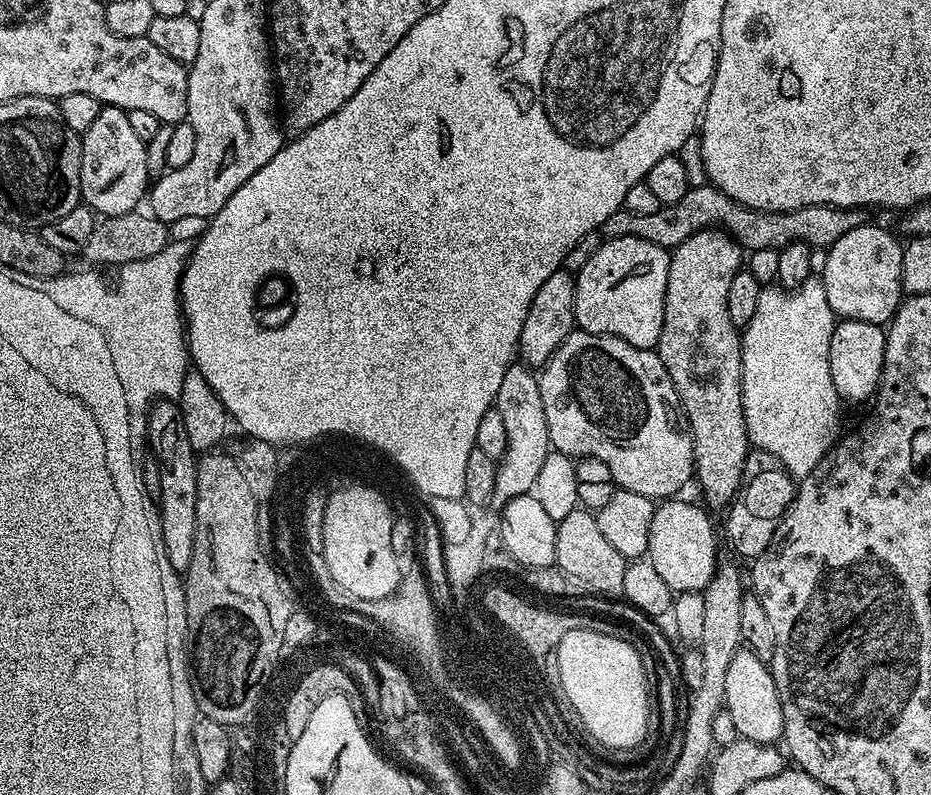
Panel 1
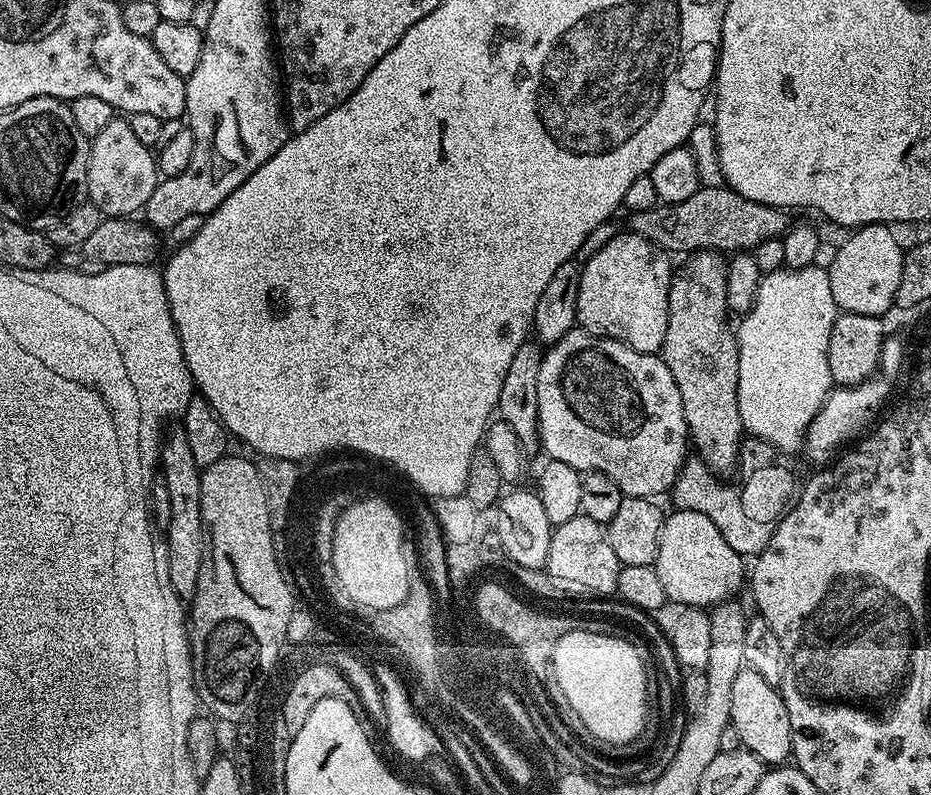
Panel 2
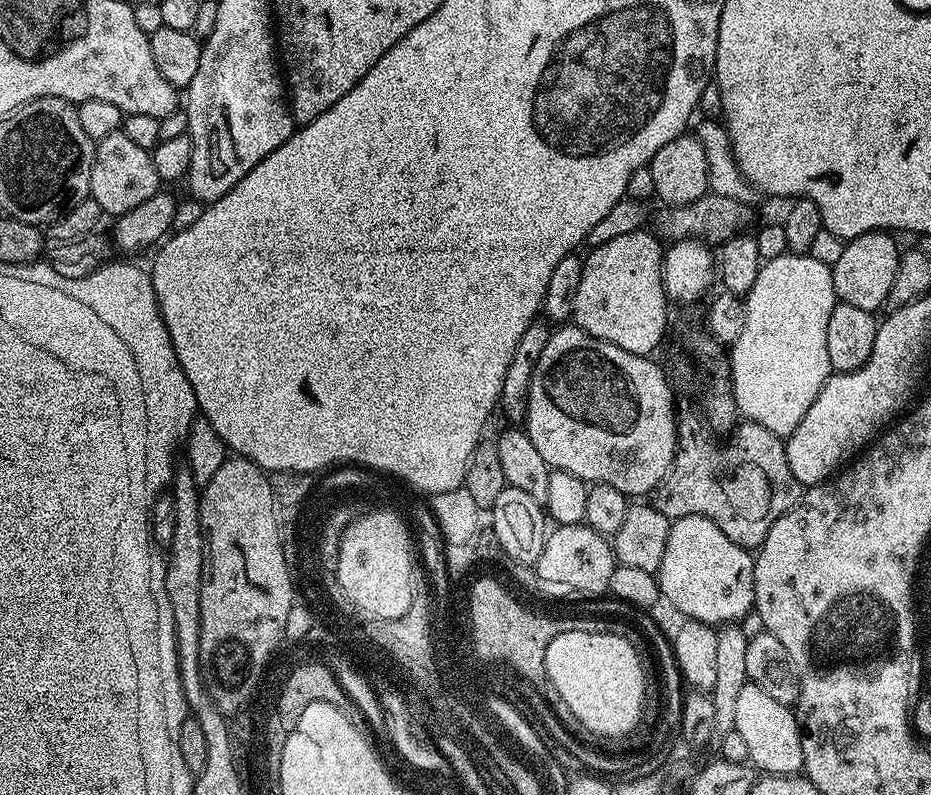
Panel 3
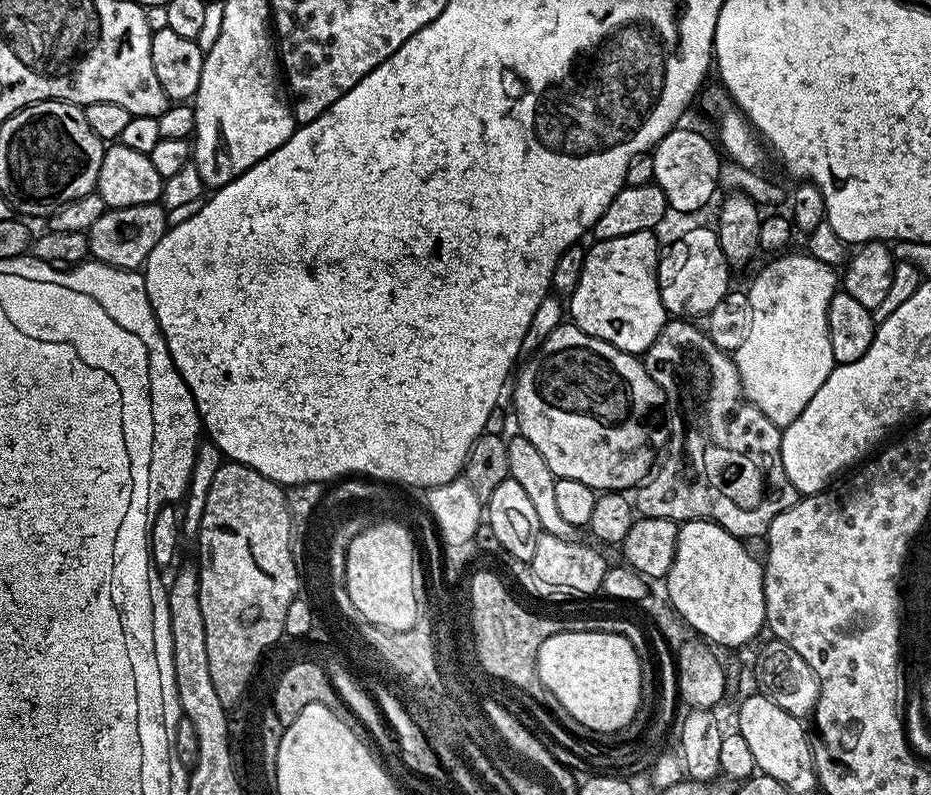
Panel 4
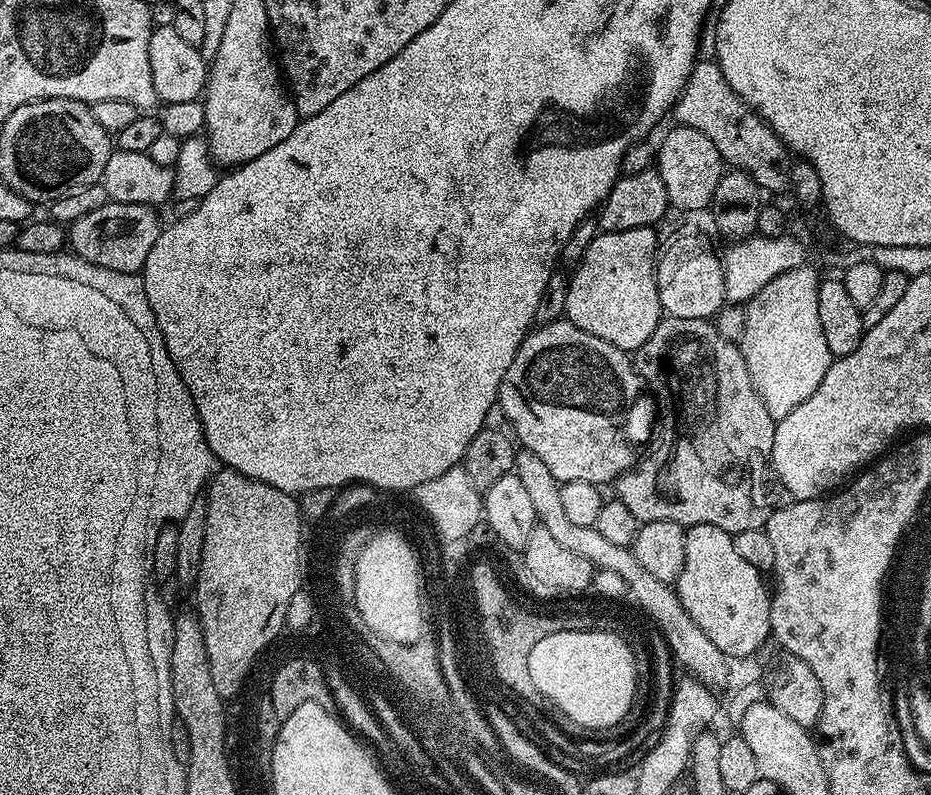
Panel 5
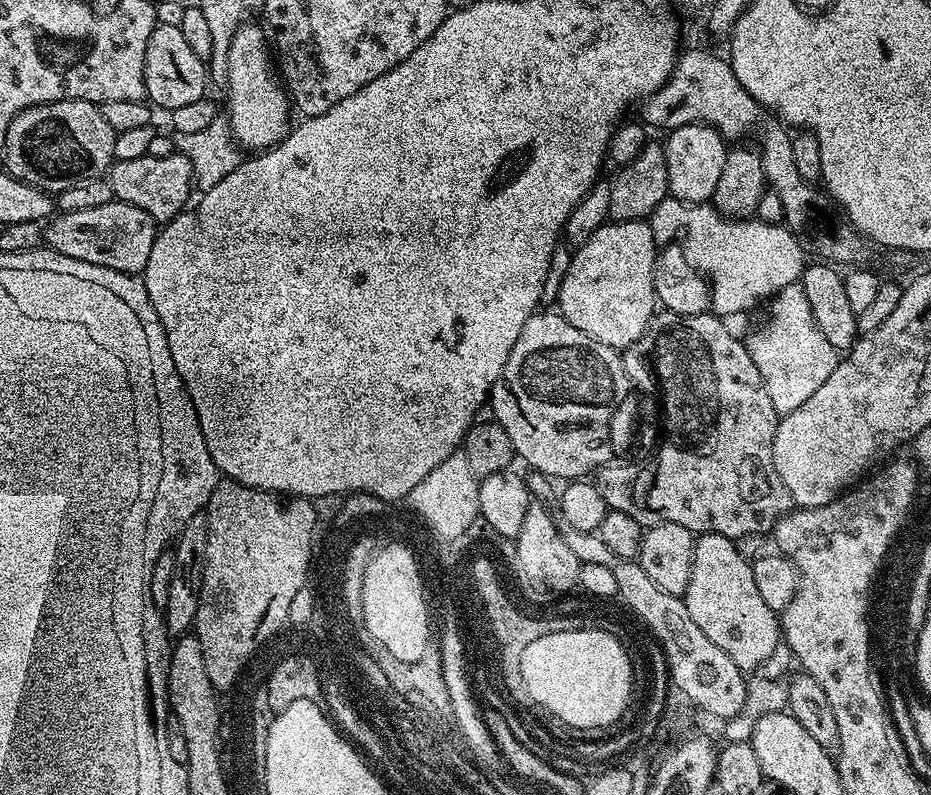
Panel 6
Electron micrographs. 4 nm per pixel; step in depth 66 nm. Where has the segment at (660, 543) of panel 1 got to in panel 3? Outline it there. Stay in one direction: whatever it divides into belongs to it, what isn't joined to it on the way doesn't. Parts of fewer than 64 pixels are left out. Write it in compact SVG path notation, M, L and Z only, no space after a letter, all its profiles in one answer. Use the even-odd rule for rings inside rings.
M677 516L670 523L666 554L662 554L660 595L681 612L681 617L711 626L728 626L753 611L755 565L753 553L730 542L710 518Z

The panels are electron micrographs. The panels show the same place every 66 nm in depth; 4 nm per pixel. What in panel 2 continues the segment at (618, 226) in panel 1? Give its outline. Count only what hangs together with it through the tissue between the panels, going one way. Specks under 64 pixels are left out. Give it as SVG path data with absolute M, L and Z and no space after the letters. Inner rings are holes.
M701 186L686 202L659 203L650 210L633 212L627 217L627 227L669 254L691 254L697 250L715 250L721 254L753 251L762 242L779 239L788 230L790 219L783 209L743 198L733 188L719 187Z

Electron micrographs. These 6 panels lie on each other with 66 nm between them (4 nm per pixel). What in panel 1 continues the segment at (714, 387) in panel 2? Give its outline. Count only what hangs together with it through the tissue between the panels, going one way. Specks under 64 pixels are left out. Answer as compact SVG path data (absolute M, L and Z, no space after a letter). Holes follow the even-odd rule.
M716 226L690 234L686 242L671 249L662 334L655 347L674 382L680 405L688 415L696 455L694 480L697 485L700 483L700 492L705 500L703 503L709 509L727 509L740 495L746 480L744 467L748 464L748 452L750 453L742 398L742 336L734 322L730 322L730 306L727 305L730 282L734 282L734 278L742 271L745 260L746 256L739 241Z

